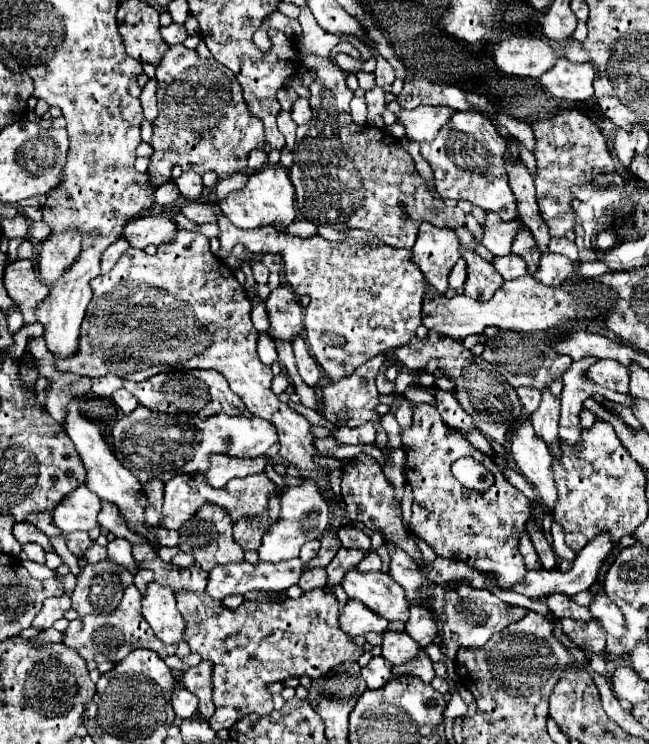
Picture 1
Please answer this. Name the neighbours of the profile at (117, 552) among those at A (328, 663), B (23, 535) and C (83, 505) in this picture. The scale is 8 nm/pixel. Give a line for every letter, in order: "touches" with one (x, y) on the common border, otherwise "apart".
A: touches (133, 557)
B: apart
C: apart

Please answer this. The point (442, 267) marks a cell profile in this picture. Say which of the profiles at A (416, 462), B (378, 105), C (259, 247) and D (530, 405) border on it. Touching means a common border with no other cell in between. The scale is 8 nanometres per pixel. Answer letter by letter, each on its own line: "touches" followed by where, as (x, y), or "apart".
A: apart
B: apart
C: touches (416, 265)
D: apart

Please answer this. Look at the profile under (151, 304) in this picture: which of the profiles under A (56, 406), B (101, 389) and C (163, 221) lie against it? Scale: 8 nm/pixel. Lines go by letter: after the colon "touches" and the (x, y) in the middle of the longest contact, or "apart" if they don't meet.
A: touches (70, 371)
B: touches (108, 374)
C: touches (170, 241)

